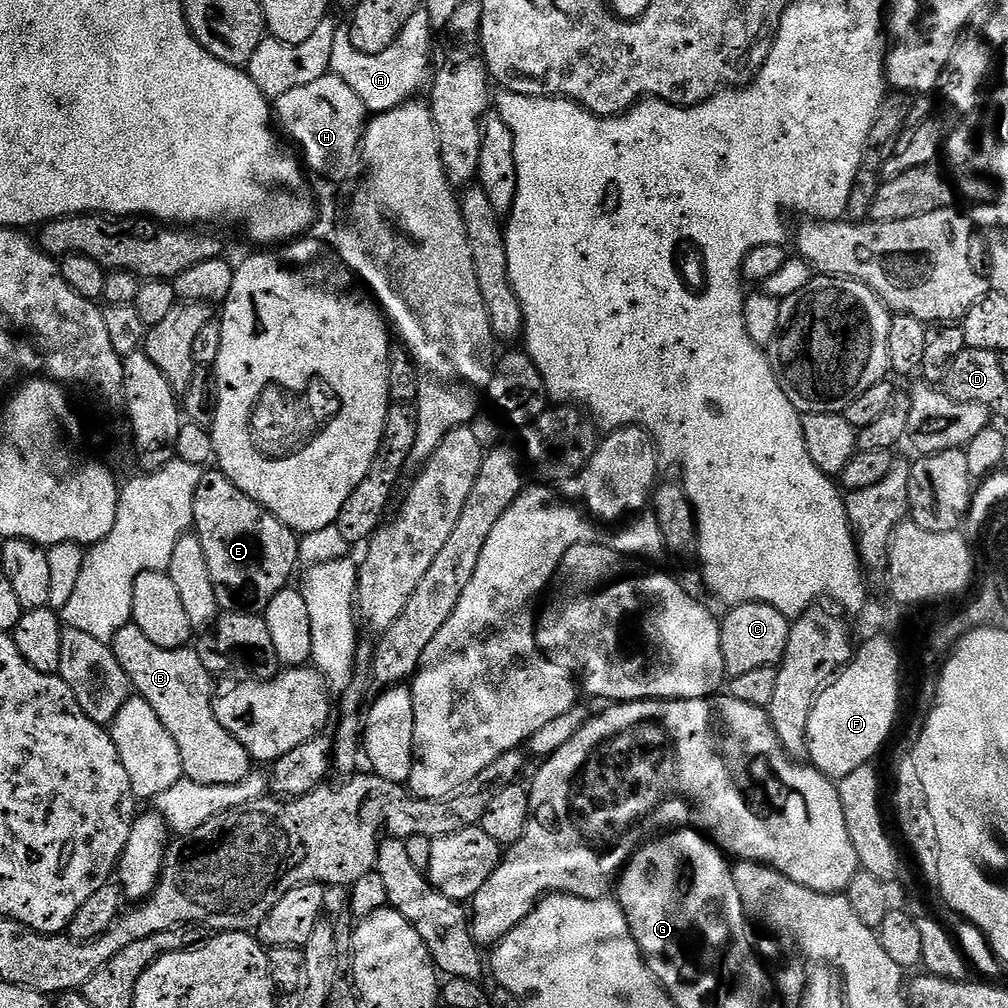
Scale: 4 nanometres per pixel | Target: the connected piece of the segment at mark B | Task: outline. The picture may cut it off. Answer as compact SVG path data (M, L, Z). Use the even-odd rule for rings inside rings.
M134 623L122 626L122 630L114 634L110 647L114 658L118 658L118 666L126 670L135 695L150 702L154 714L162 718L162 726L170 730L170 738L174 738L178 754L182 754L182 770L187 779L206 786L226 786L240 783L252 773L254 761L242 742L238 742L238 738L214 718L214 676L202 666L202 658L197 652L188 646L154 646L154 642L150 642Z

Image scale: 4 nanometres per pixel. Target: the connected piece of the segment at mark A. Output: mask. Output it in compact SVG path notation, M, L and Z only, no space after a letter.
M423 6L410 17L410 22L406 22L394 46L390 46L390 50L382 50L382 54L362 54L362 50L354 50L354 42L350 42L347 31L338 30L334 34L329 66L338 78L342 78L342 82L346 82L346 86L350 86L350 90L354 90L354 94L358 94L358 98L362 98L369 113L389 112L419 97L423 88L425 91L433 71L432 35L432 19Z

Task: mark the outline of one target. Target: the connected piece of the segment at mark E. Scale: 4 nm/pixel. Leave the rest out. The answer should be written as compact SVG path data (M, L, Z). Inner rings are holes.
M219 470L205 471L202 482L198 482L198 490L194 494L194 518L192 523L194 525L194 535L202 542L202 552L206 554L206 566L210 566L210 582L214 582L214 594L218 598L218 606L221 610L226 612L254 612L263 614L266 606L270 606L270 598L274 598L274 594L278 594L283 588L289 587L292 576L292 571L298 567L299 544L297 533L292 529L287 528L278 517L270 514L266 509L257 502L251 500L246 494L242 494L242 490L238 490L238 486L234 486L234 482L230 482L230 478L226 478L224 473Z

